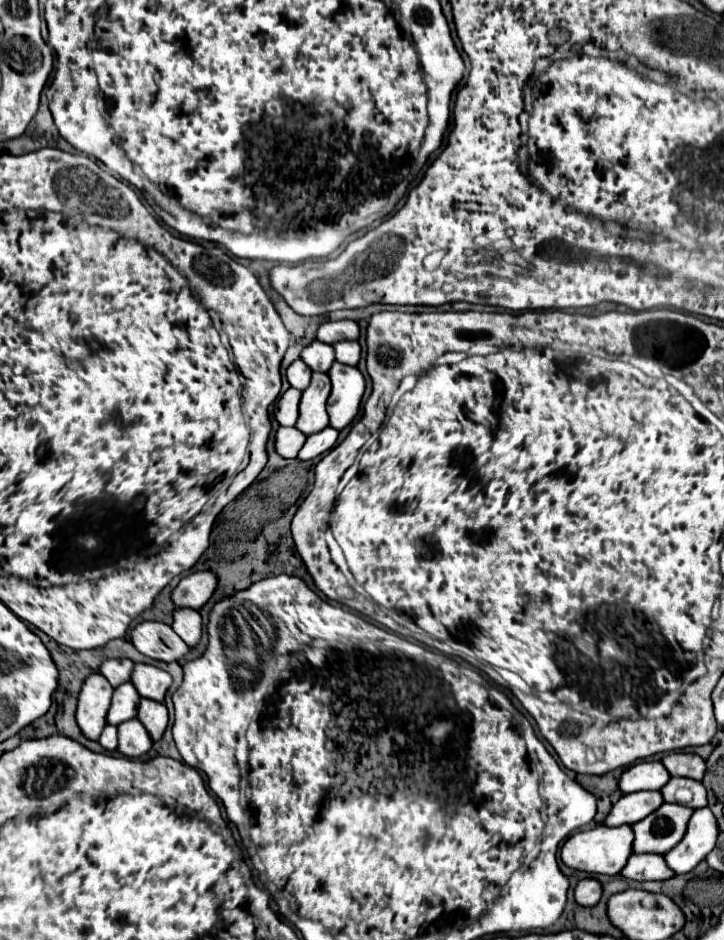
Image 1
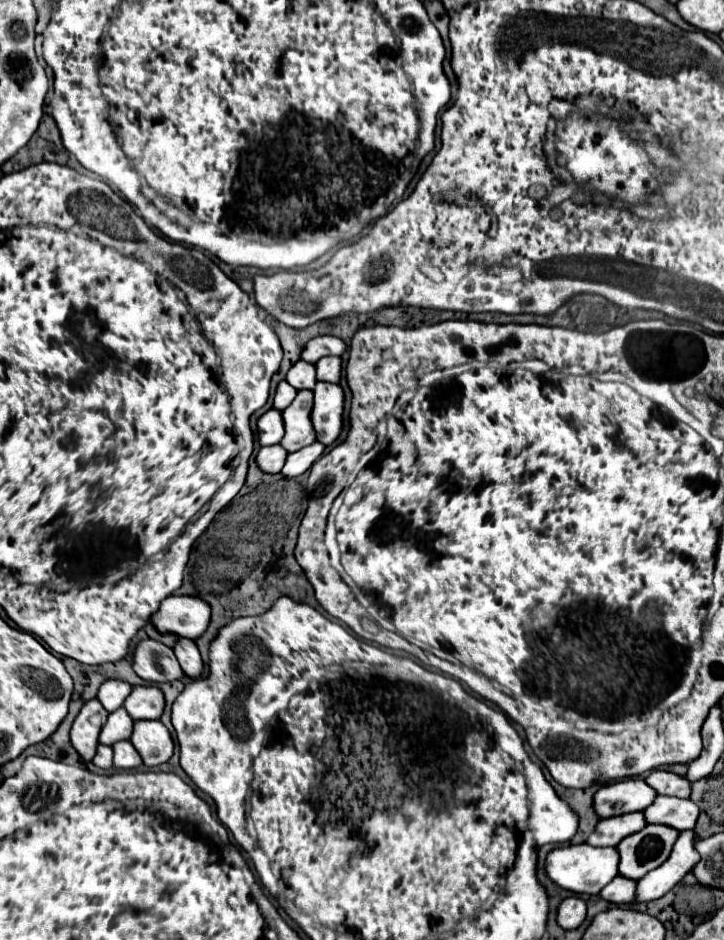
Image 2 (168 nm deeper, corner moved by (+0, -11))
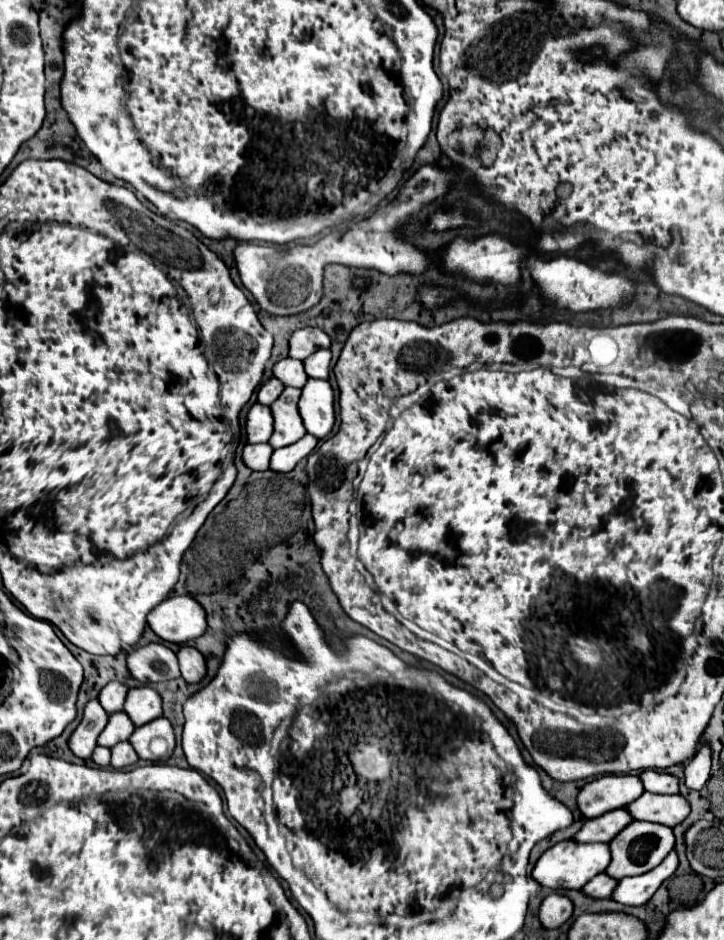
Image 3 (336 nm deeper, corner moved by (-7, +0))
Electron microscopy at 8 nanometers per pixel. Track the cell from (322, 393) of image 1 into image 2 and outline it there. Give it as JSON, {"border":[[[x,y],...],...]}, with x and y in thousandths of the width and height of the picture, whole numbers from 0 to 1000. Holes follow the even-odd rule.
{"border":[[[419,414],[410,418],[407,427],[391,437],[391,448],[394,448],[394,465],[388,473],[405,482],[413,480],[430,471],[435,471],[435,461],[432,461],[432,450],[427,448],[427,439],[432,433],[432,416]]]}

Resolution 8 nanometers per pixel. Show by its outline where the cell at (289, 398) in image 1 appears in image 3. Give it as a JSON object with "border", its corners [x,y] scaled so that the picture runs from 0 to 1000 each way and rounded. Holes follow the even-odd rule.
{"border":[[[351,430],[340,443],[340,472],[370,470],[376,464],[376,438],[370,432]]]}

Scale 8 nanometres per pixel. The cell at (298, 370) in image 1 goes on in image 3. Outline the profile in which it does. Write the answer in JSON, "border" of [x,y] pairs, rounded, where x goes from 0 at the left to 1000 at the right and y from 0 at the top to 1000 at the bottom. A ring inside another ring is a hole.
{"border":[[[373,402],[370,406],[365,406],[362,411],[359,411],[359,415],[356,415],[356,430],[365,430],[365,432],[373,432],[384,421],[387,421],[387,417],[392,415],[392,411],[390,411],[390,406],[384,406],[381,402]]]}

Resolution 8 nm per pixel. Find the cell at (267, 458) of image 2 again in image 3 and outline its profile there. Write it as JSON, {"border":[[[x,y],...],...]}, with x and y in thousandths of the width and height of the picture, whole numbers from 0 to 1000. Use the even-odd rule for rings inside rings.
{"border":[[[340,472],[334,479],[334,491],[345,500],[370,500],[376,477],[370,472]]]}

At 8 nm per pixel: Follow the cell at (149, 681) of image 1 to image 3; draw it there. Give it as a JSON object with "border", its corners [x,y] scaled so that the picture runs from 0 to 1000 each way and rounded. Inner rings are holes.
{"border":[[[207,730],[182,732],[174,740],[171,757],[177,760],[177,764],[182,766],[182,770],[188,774],[199,772],[199,770],[210,768],[213,764],[224,762],[224,743]]]}

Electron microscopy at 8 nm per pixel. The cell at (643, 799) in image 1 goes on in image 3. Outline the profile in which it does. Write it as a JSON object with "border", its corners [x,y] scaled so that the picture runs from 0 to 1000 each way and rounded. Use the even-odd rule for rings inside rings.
{"border":[[[854,860],[829,870],[809,872],[790,894],[793,896],[843,896],[870,874],[873,874],[873,868],[862,860]]]}

